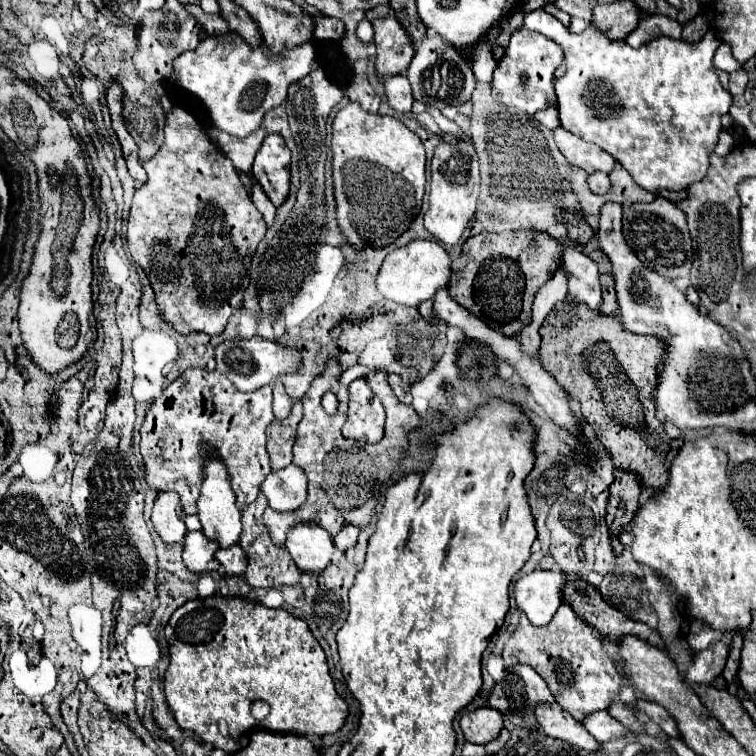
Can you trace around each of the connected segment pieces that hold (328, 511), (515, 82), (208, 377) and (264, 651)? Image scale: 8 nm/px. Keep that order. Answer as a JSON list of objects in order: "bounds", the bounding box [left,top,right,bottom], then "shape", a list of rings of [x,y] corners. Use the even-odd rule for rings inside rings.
[{"bounds":[264,360,422,548],"shape":[[[328,360],[324,374],[318,376],[312,382],[312,386],[308,388],[308,392],[302,398],[302,402],[304,402],[304,418],[298,424],[298,434],[296,434],[296,442],[294,442],[294,460],[292,462],[298,464],[302,470],[306,470],[306,476],[308,476],[308,498],[294,512],[278,514],[278,512],[272,512],[270,508],[264,512],[264,524],[266,524],[266,530],[268,530],[274,546],[282,548],[290,528],[294,528],[294,524],[300,524],[300,522],[314,522],[314,524],[322,526],[324,530],[328,530],[330,536],[336,536],[346,524],[354,524],[360,530],[364,530],[368,524],[372,524],[372,518],[376,516],[376,508],[378,508],[380,498],[384,494],[384,486],[388,486],[394,468],[406,458],[410,432],[414,432],[414,430],[418,430],[422,426],[422,418],[416,414],[416,410],[412,406],[402,404],[394,396],[392,388],[388,386],[388,376],[384,372],[370,372],[368,378],[366,378],[367,384],[376,396],[380,396],[380,400],[384,404],[384,410],[386,410],[384,438],[380,442],[376,442],[376,444],[366,444],[366,442],[356,442],[356,440],[344,438],[342,436],[342,427],[347,420],[349,394],[346,392],[346,386],[340,386],[340,382],[338,382],[340,374],[342,374],[342,370],[340,370],[338,362],[336,360]],[[326,390],[332,390],[338,396],[338,412],[336,414],[326,414],[324,408],[320,406],[320,398],[322,398],[322,394]]]},{"bounds":[492,30,564,116],"shape":[[[514,30],[510,44],[504,50],[504,56],[498,60],[498,66],[492,76],[492,96],[496,102],[502,102],[510,110],[524,112],[532,116],[534,112],[548,106],[554,100],[554,84],[552,74],[560,60],[564,58],[562,48],[540,32],[530,30]]]},{"bounds":[140,368,274,514],"shape":[[[202,368],[184,370],[162,392],[162,396],[158,400],[154,400],[154,404],[146,412],[144,424],[140,428],[140,436],[142,436],[140,454],[144,458],[146,484],[152,490],[156,490],[158,494],[168,492],[168,490],[178,492],[182,510],[186,514],[198,514],[196,502],[198,502],[200,484],[204,478],[202,464],[206,464],[206,458],[210,454],[206,448],[202,448],[202,442],[208,442],[214,448],[216,458],[226,464],[226,470],[230,470],[230,486],[236,494],[236,504],[240,508],[252,504],[260,494],[260,484],[272,472],[268,452],[266,452],[266,428],[272,420],[274,420],[274,414],[272,414],[272,386],[270,384],[266,384],[254,392],[238,392],[230,384],[230,380],[226,380],[226,376],[222,376],[216,370],[214,372],[208,372]]]},{"bounds":[164,596,348,752],"shape":[[[210,596],[204,600],[190,600],[180,606],[172,614],[164,634],[170,644],[170,666],[164,674],[168,708],[176,724],[182,730],[194,732],[204,744],[212,744],[224,752],[238,752],[246,746],[246,742],[242,742],[246,734],[256,728],[298,736],[324,736],[334,734],[348,716],[348,706],[334,690],[320,644],[308,630],[308,624],[286,610],[266,608],[242,598]],[[254,700],[270,704],[270,714],[264,720],[252,718],[250,704]]]}]

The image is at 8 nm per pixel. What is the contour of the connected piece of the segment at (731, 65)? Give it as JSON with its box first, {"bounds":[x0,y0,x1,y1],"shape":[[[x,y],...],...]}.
{"bounds":[714,44,742,72],"shape":[[[720,44],[716,54],[714,54],[714,66],[718,70],[724,70],[724,72],[734,72],[738,68],[742,68],[742,64],[738,64],[730,52],[730,48],[726,44]]]}

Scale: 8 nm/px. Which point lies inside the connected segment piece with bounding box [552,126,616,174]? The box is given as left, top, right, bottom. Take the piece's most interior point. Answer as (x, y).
(581, 154)

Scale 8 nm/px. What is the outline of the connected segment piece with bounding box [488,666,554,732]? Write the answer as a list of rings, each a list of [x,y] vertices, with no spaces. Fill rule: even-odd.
[[[514,666],[506,670],[506,676],[500,684],[494,686],[488,706],[502,712],[502,716],[518,718],[518,726],[540,732],[534,708],[538,704],[552,704],[554,696],[550,694],[546,682],[530,666]]]

